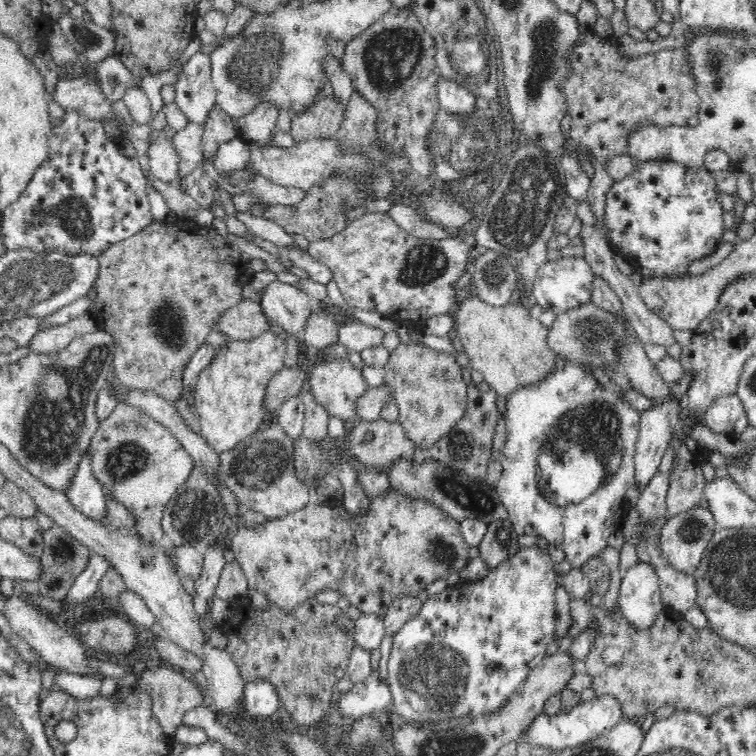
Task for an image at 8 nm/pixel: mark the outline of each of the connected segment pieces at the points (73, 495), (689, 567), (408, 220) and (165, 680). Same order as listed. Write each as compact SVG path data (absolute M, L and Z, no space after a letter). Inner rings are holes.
M88 452L78 462L75 475L71 478L65 495L80 513L101 523L106 512L106 497L102 485L96 481L92 473L90 457Z
M701 503L694 506L692 510L686 510L678 516L668 517L664 526L660 528L661 551L667 561L678 571L692 575L700 564L702 556L705 554L708 541L717 529L712 511L703 508Z
M402 201L397 202L397 205L391 204L391 209L387 212L388 216L395 220L395 223L404 229L406 232L410 233L416 238L431 238L432 240L444 240L444 238L449 238L455 236L455 233L449 232L444 227L438 225L438 223L433 223L426 218L420 216L420 212L413 210L410 206L402 203Z
M158 667L154 670L145 669L140 679L137 679L138 686L142 691L150 694L152 699L152 712L159 720L164 732L172 736L174 730L182 725L182 718L185 712L204 704L204 696L200 686L194 685L193 681L184 677L183 671L179 668Z

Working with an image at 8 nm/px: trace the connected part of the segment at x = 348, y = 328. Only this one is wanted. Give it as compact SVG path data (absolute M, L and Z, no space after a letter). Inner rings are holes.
M360 321L340 325L338 330L339 343L352 353L379 346L385 336L382 330L368 326Z

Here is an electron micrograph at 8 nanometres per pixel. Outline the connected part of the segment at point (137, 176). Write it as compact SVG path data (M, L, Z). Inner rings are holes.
M70 109L65 111L59 124L51 129L48 140L48 156L46 160L36 168L32 180L26 184L24 192L20 194L20 198L18 198L14 204L6 206L1 212L2 241L7 250L22 250L22 248L29 248L29 250L33 250L35 254L38 254L38 250L40 250L41 246L43 250L61 250L66 256L78 256L78 254L82 254L83 252L84 254L98 257L110 245L130 238L130 236L134 236L134 234L138 234L142 228L150 226L154 220L150 203L148 202L148 195L146 195L147 179L142 173L142 168L140 167L138 159L136 159L136 157L130 158L122 155L113 139L108 139L108 136L106 136L106 132L100 121L96 119L92 120L90 117L80 115L78 112L74 112Z

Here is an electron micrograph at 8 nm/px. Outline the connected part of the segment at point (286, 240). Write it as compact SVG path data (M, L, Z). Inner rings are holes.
M236 212L236 219L244 223L247 230L253 232L253 234L265 241L274 243L280 250L290 249L296 247L294 245L294 239L285 232L282 226L278 226L276 222L272 222L267 218L261 216L252 216L249 212Z

